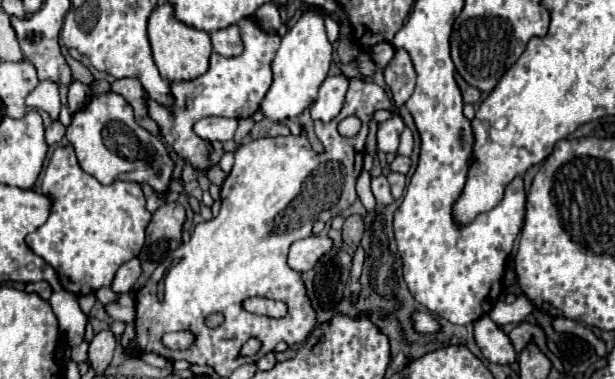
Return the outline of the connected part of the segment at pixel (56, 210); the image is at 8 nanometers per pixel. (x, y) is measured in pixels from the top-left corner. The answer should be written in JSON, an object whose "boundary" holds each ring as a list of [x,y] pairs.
{"boundary":[[[68,144],[68,146],[58,146],[54,150],[42,178],[42,192],[54,198],[52,210],[46,224],[42,224],[38,230],[26,236],[26,244],[38,256],[42,256],[48,264],[54,266],[64,290],[76,296],[84,296],[88,292],[92,294],[102,286],[110,286],[118,268],[130,258],[138,256],[146,240],[146,226],[148,226],[148,220],[152,220],[152,214],[146,210],[146,198],[144,198],[142,186],[136,182],[120,182],[112,186],[100,184],[96,178],[92,178],[80,168],[76,152]]]}

